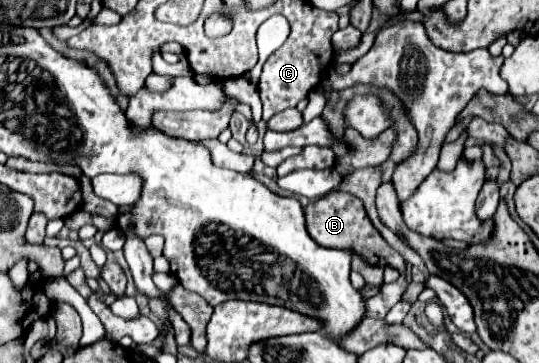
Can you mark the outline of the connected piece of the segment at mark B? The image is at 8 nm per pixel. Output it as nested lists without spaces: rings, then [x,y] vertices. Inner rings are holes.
[[[331,191],[325,197],[319,197],[317,201],[305,207],[305,219],[307,219],[309,235],[319,245],[329,247],[329,249],[347,249],[363,257],[373,267],[393,267],[399,273],[405,273],[403,257],[397,251],[393,251],[387,245],[387,241],[381,237],[381,233],[373,227],[363,207],[363,201],[359,197],[345,191]]]

